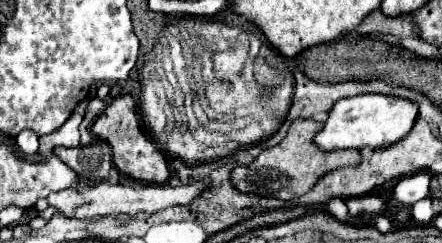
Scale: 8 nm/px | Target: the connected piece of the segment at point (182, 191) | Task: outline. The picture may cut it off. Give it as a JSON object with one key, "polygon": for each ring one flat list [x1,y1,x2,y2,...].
{"polygon":[[98,181,92,187,80,187,80,189,64,189,64,191,56,191,50,193,48,205,54,207,58,213,66,215,66,217,74,217,74,219,94,219,98,215,136,215,136,213,156,213,160,209,172,207,172,205,186,205,190,203,196,195,202,193,206,185,200,183,192,183,192,185,180,185,180,187,172,187,172,185,146,185,146,187,128,187,128,185,112,185,108,181]]}

